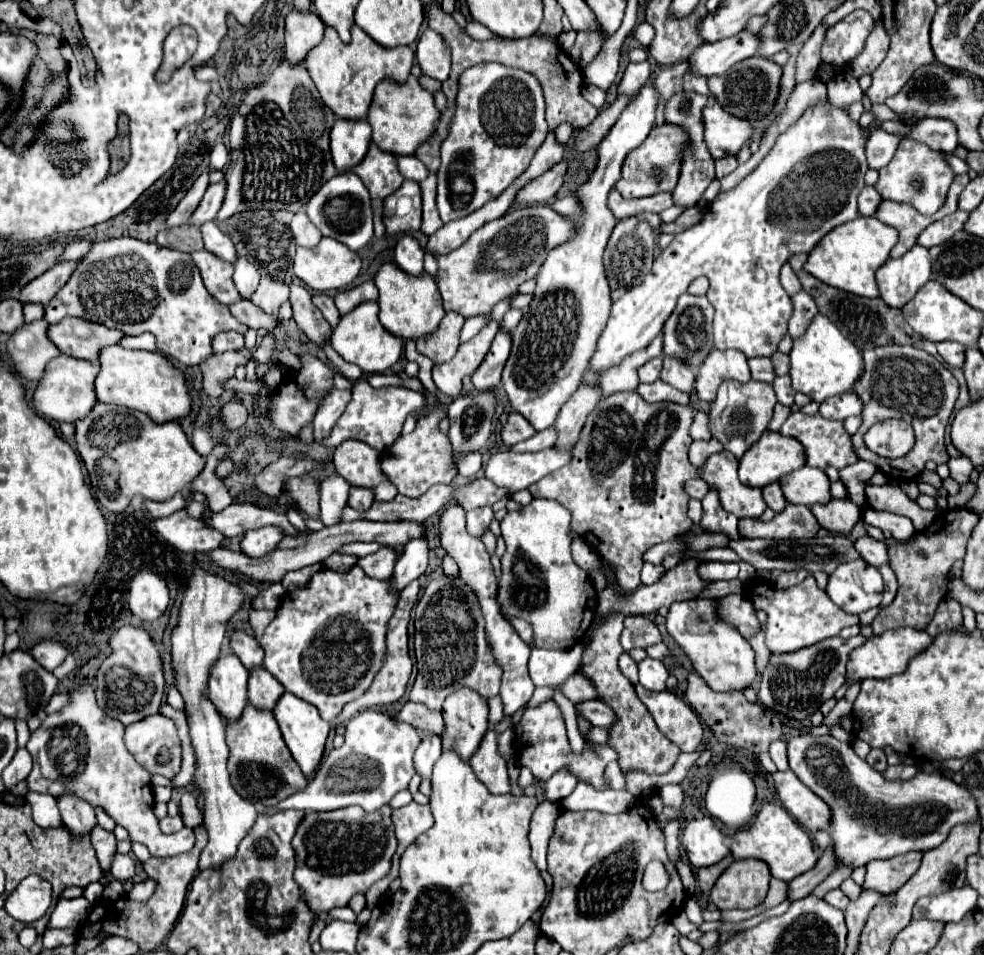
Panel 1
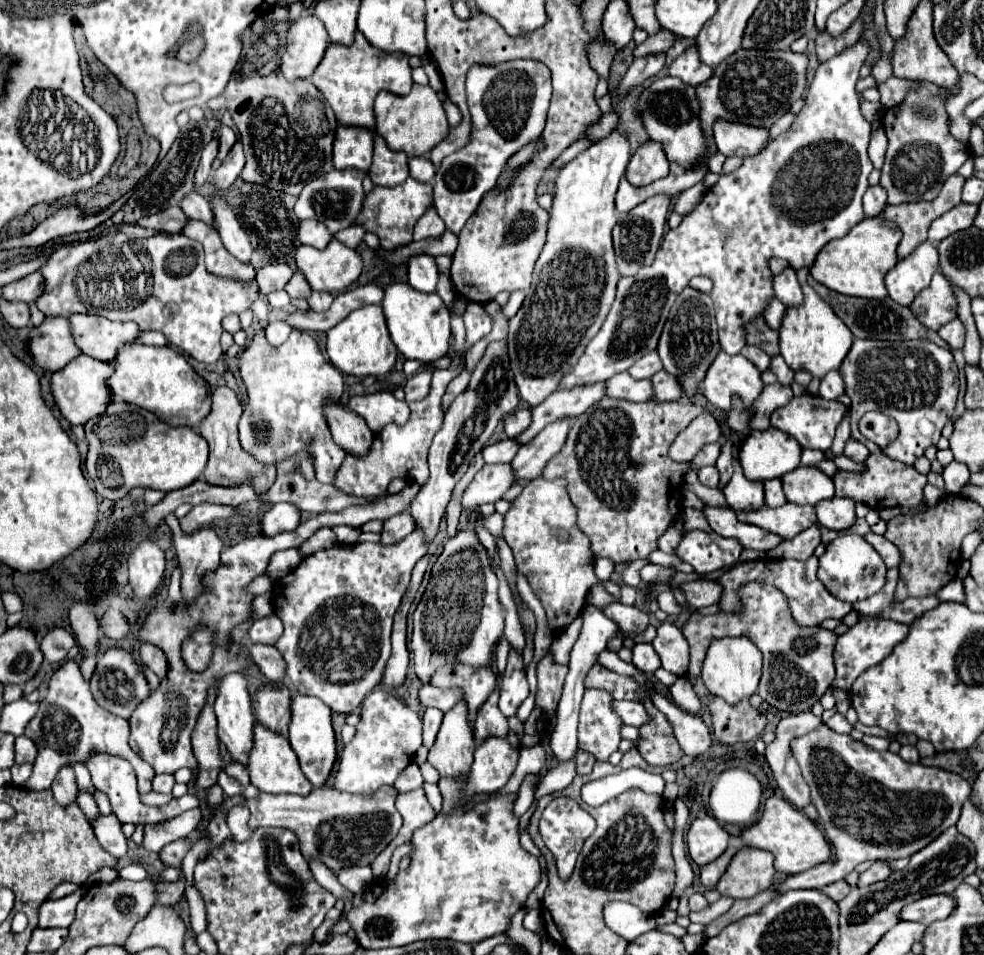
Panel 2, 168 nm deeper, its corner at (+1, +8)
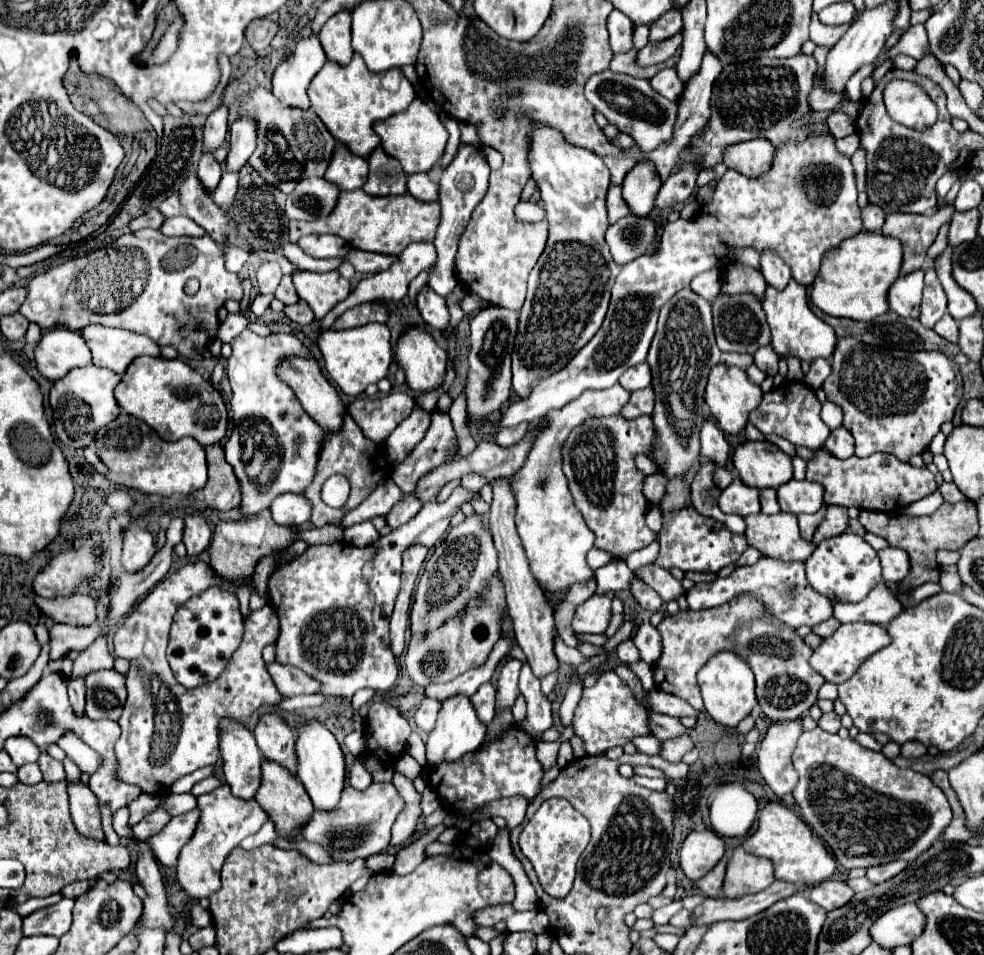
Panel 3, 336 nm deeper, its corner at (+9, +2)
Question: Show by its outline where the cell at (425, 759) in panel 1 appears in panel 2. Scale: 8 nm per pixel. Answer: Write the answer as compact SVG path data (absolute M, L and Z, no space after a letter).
M427 707L423 713L423 745L431 747L433 739L437 737L437 731L441 727L441 719L443 719L443 711L435 709L435 707Z

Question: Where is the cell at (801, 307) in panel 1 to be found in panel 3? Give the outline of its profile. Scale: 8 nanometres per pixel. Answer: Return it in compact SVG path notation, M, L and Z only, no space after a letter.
M765 251L761 255L761 273L763 273L767 285L773 289L785 289L785 285L791 279L789 267L771 251Z

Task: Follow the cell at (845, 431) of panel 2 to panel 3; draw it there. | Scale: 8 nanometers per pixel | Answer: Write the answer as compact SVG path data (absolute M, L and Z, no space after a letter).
M827 401L823 405L823 421L827 423L829 429L839 429L843 425L843 413L841 413L841 409L837 405L833 405L833 403Z

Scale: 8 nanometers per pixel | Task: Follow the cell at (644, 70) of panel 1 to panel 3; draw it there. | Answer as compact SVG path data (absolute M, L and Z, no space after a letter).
M669 11L657 23L651 25L649 41L663 41L663 39L673 37L673 33L679 33L679 31L681 31L681 13Z

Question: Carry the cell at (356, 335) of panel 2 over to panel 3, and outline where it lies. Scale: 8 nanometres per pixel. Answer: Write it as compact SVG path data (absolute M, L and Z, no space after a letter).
M369 323L361 325L357 329L345 329L345 331L325 331L319 333L317 345L325 359L325 369L329 377L343 389L347 395L359 395L365 391L367 385L381 381L387 371L393 357L391 351L391 335L385 323Z

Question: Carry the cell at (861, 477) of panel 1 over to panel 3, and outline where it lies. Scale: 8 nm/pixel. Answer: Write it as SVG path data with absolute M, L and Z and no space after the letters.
M839 427L835 431L831 431L827 443L825 443L825 449L827 453L831 453L833 457L839 457L839 459L849 459L855 455L855 447L853 447L853 435L845 429L845 427Z

